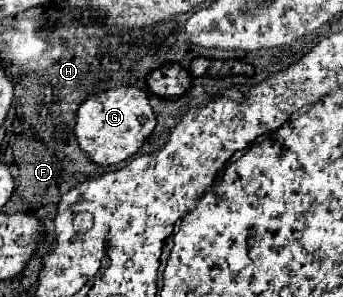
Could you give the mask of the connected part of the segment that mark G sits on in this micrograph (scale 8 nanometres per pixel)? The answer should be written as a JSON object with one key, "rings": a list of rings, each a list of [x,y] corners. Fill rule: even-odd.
{"rings":[[[129,86],[87,98],[79,106],[75,134],[81,150],[85,150],[89,160],[105,168],[131,158],[149,140],[153,128],[155,128],[155,116],[149,106],[145,90]]]}

